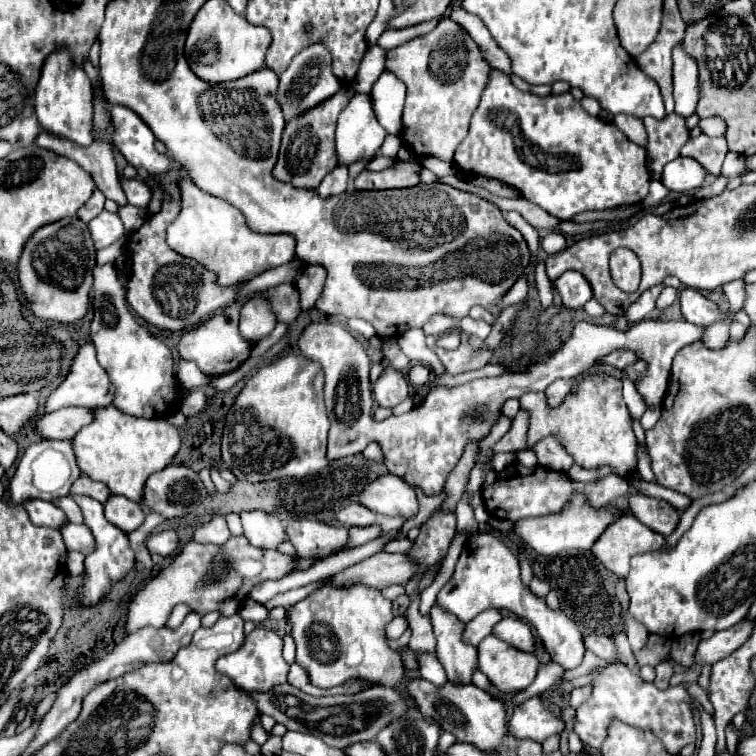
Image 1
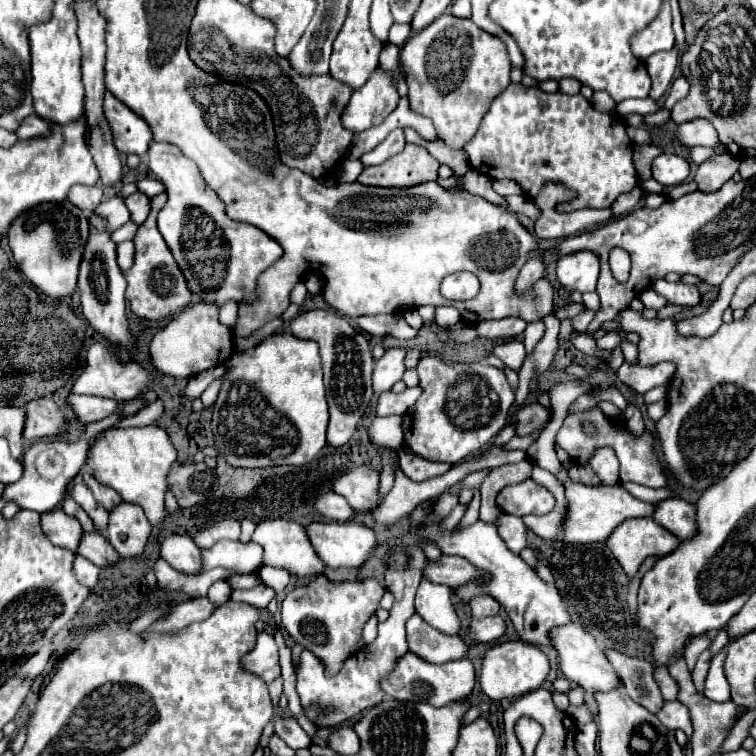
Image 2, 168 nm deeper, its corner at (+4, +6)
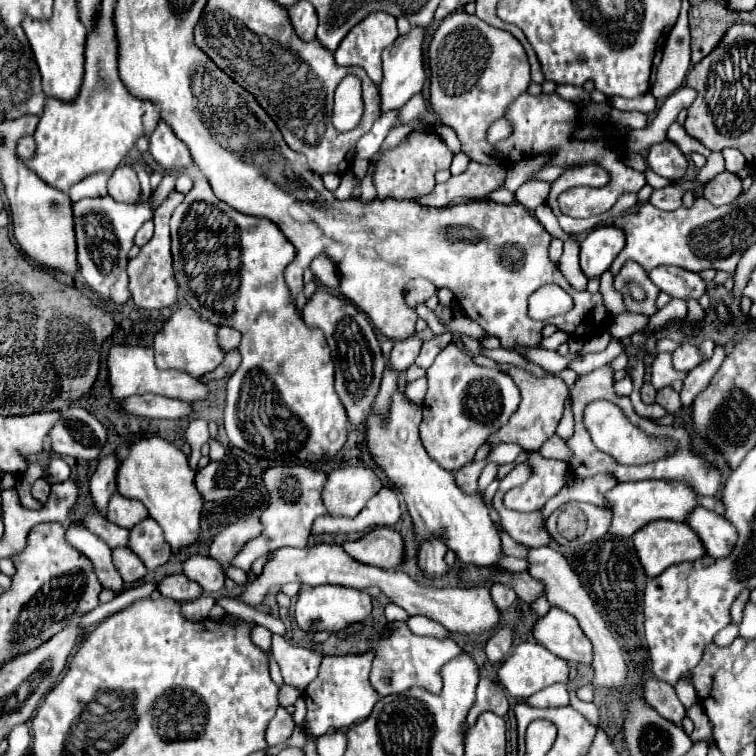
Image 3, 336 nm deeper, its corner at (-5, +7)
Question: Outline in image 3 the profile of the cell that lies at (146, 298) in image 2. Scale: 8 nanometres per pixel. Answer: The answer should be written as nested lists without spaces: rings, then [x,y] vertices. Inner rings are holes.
[[[171,191],[169,197],[159,205],[159,209],[153,215],[155,233],[147,245],[141,247],[139,255],[129,261],[127,273],[129,273],[129,291],[137,307],[143,309],[165,309],[173,307],[179,301],[179,283],[173,275],[173,255],[171,255],[171,237],[169,237],[169,217],[173,209],[183,201],[183,193]]]

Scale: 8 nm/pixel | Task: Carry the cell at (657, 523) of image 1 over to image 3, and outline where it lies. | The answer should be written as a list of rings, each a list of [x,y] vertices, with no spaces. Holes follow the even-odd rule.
[[[697,507],[689,513],[685,523],[699,535],[711,557],[725,557],[731,551],[731,545],[735,545],[735,527],[715,511]]]

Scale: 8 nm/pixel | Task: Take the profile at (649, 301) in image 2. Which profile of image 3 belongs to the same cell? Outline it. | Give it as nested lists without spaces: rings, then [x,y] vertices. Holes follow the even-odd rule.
[[[671,299],[663,309],[659,309],[653,317],[651,317],[651,321],[649,321],[649,325],[645,327],[645,329],[659,329],[659,325],[665,325],[667,321],[673,321],[673,319],[679,319],[679,321],[683,321],[687,317],[687,305],[685,305],[685,301],[679,301],[679,299]]]

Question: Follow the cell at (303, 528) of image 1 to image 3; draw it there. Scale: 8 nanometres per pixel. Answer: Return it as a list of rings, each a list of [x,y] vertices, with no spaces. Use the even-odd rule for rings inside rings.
[[[375,527],[361,539],[345,541],[341,547],[355,561],[379,569],[393,569],[403,559],[403,539],[389,527]]]

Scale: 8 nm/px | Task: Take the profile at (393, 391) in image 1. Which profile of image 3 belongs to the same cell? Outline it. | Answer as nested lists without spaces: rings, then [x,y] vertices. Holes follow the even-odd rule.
[[[409,337],[409,339],[403,339],[403,341],[395,341],[389,363],[387,363],[389,369],[403,375],[415,363],[415,359],[419,355],[419,349],[421,349],[421,339],[419,337]]]

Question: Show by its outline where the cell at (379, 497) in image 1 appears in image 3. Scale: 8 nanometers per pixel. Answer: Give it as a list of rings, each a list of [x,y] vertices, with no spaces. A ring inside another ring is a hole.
[[[357,465],[357,467],[341,467],[341,469],[335,469],[329,473],[327,477],[327,485],[323,489],[323,503],[327,505],[327,509],[331,509],[329,515],[345,515],[345,517],[355,517],[363,507],[365,503],[383,487],[381,479],[377,477],[375,469],[373,467],[363,467],[363,465]]]

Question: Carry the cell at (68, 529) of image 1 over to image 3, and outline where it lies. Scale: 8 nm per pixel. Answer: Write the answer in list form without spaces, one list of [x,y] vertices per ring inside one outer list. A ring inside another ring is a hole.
[[[115,547],[113,549],[113,565],[121,573],[121,577],[127,585],[141,579],[147,573],[143,561],[135,553],[131,553],[129,547]]]

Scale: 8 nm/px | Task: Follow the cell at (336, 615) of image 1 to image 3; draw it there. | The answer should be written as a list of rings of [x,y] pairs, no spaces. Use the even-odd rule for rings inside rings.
[[[301,585],[297,603],[295,603],[295,621],[297,621],[299,629],[303,629],[303,631],[337,633],[337,631],[345,629],[345,625],[367,619],[371,615],[371,611],[373,611],[373,603],[365,591],[349,589],[349,587],[335,587],[335,585],[319,585],[319,587]]]

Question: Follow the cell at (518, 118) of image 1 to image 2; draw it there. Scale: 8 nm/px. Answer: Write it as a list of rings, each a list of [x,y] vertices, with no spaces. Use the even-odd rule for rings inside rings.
[[[510,84],[494,98],[478,132],[464,150],[474,170],[490,178],[516,180],[530,198],[536,198],[546,182],[562,182],[566,188],[576,190],[578,198],[558,204],[556,210],[574,212],[582,208],[610,208],[620,194],[636,186],[630,146],[622,118],[594,110],[582,94],[548,94],[540,88]]]

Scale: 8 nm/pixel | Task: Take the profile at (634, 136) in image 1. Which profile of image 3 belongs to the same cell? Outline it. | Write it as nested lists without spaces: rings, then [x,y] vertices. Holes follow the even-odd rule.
[[[723,171],[715,175],[715,179],[707,181],[703,187],[703,197],[707,197],[713,205],[727,205],[735,201],[741,191],[741,179],[731,171]]]

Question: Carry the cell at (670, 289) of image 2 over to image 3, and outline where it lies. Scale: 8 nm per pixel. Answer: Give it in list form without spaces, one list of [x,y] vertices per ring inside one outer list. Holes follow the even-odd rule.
[[[659,267],[649,273],[651,281],[667,295],[679,299],[699,299],[705,293],[705,281],[679,267]]]

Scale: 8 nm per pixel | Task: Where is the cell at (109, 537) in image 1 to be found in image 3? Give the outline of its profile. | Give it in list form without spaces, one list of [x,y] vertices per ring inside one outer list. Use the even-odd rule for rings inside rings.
[[[109,455],[103,457],[99,461],[97,471],[91,475],[89,479],[89,493],[91,499],[95,503],[95,509],[105,515],[107,513],[107,503],[111,499],[111,495],[115,493],[117,485],[115,485],[115,469],[117,469],[117,457]]]

